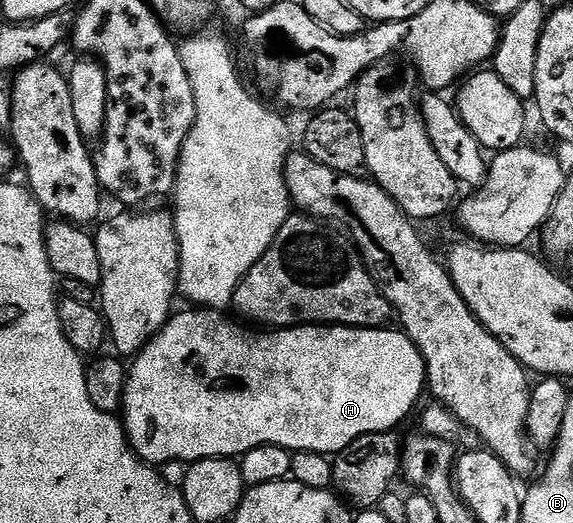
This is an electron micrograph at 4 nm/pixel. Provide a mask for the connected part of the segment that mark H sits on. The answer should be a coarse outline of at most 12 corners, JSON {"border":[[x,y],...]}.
{"border":[[168,318],[121,421],[148,464],[336,456],[425,393],[402,329]]}

